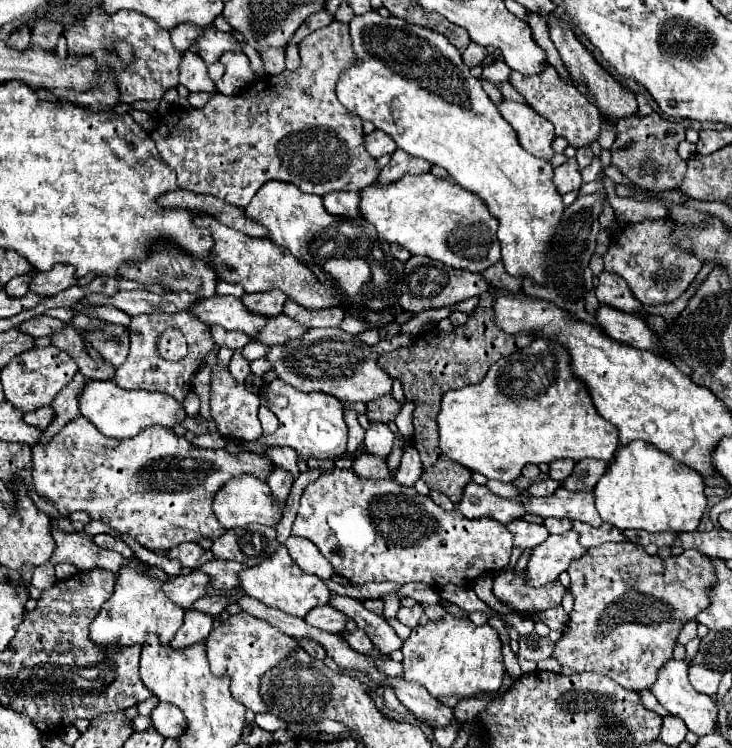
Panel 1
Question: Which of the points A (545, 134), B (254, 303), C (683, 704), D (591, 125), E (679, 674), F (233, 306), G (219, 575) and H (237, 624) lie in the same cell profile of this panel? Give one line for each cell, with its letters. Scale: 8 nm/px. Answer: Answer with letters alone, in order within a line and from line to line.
A
B
C E
D
F
G
H

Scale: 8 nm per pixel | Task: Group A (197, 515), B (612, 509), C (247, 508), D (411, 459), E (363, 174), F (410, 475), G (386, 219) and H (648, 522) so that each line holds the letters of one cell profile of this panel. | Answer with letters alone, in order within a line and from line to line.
A
B H
C
D F
E
G

